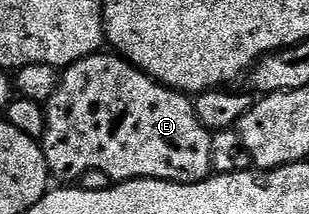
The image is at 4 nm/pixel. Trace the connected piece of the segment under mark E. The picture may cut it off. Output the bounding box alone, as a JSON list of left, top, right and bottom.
[42,55,213,184]

